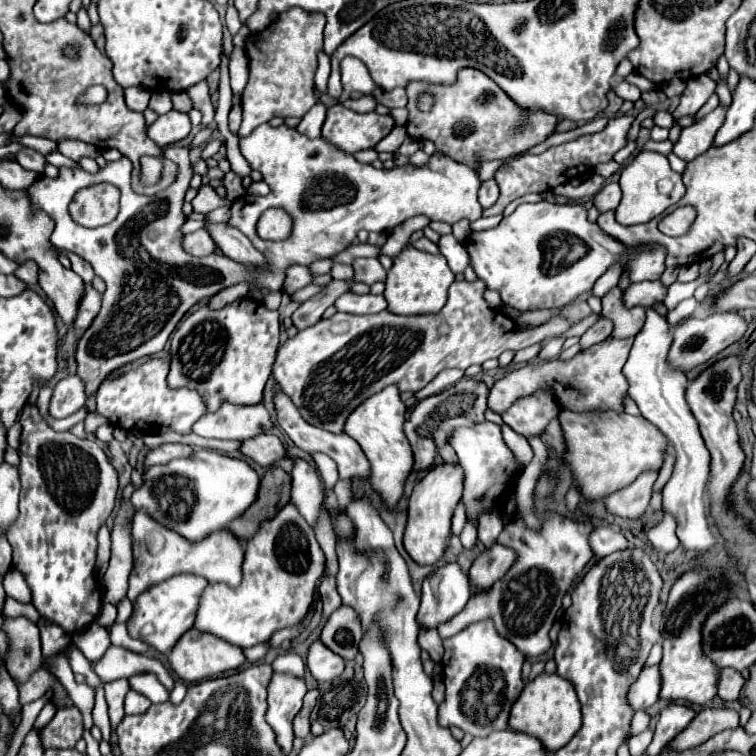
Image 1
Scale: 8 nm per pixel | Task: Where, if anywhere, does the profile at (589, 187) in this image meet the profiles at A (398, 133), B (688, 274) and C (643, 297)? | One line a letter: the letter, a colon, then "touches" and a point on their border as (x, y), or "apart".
A: apart
B: apart
C: apart

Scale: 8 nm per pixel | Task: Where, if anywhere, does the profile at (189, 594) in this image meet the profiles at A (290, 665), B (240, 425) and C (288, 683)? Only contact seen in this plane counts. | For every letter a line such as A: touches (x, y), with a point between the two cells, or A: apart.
A: apart
B: apart
C: apart

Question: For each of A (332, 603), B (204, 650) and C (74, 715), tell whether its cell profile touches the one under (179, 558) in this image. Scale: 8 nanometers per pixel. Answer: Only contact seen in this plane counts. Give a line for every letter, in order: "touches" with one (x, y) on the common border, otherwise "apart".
A: apart
B: apart
C: apart

